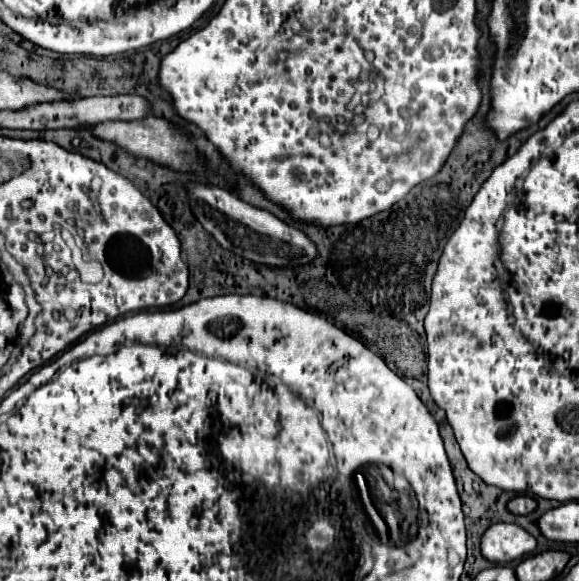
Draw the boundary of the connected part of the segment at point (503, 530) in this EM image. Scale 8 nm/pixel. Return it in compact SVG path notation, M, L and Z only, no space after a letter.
M495 523L481 537L481 553L491 563L511 563L535 549L537 541L515 523Z

